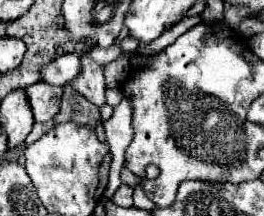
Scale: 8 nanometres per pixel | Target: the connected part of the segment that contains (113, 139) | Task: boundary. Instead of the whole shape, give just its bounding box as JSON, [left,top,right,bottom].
[103,97,133,199]

